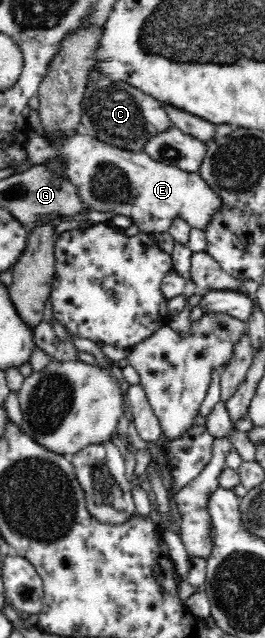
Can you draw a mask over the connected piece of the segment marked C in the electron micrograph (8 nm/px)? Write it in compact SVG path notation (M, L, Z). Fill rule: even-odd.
M111 75L95 76L95 80L87 79L81 107L80 132L93 135L107 144L138 153L143 150L145 141L161 129L170 127L165 111L161 108L159 100L151 94L133 86L125 79L117 79Z

